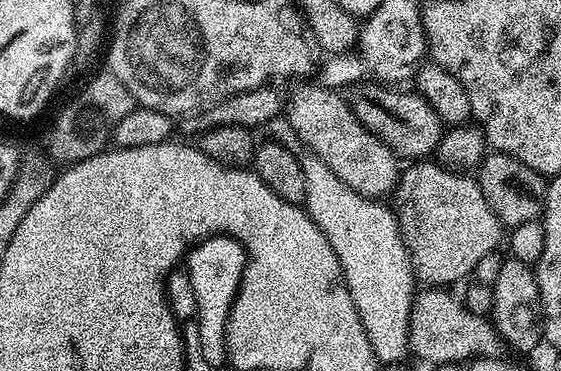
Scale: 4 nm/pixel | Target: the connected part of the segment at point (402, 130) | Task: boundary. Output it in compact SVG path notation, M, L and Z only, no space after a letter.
M362 81L348 88L349 107L375 137L379 137L401 161L421 161L432 156L441 144L441 118L427 105L422 95L404 95L401 89L390 89L377 81Z

